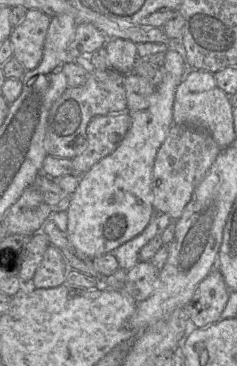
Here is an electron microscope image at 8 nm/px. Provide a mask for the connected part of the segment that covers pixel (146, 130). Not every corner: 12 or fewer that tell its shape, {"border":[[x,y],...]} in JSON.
{"border":[[165,52],[149,106],[80,176],[66,236],[91,259],[140,234],[189,68]]}

